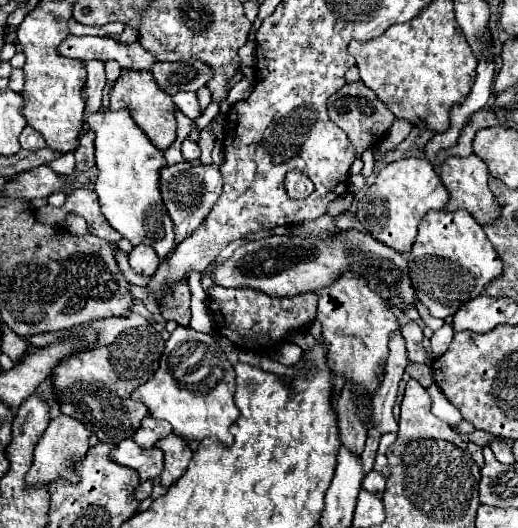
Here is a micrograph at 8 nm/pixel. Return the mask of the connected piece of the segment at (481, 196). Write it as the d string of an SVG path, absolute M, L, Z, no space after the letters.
M450 156L444 160L444 164L438 168L438 174L446 186L446 190L450 192L450 200L446 204L446 212L456 212L456 210L466 210L474 216L474 220L478 220L482 226L492 224L498 216L500 216L500 204L498 200L492 196L490 188L488 188L488 168L486 164L476 156L468 156L468 158L458 158L458 156Z

